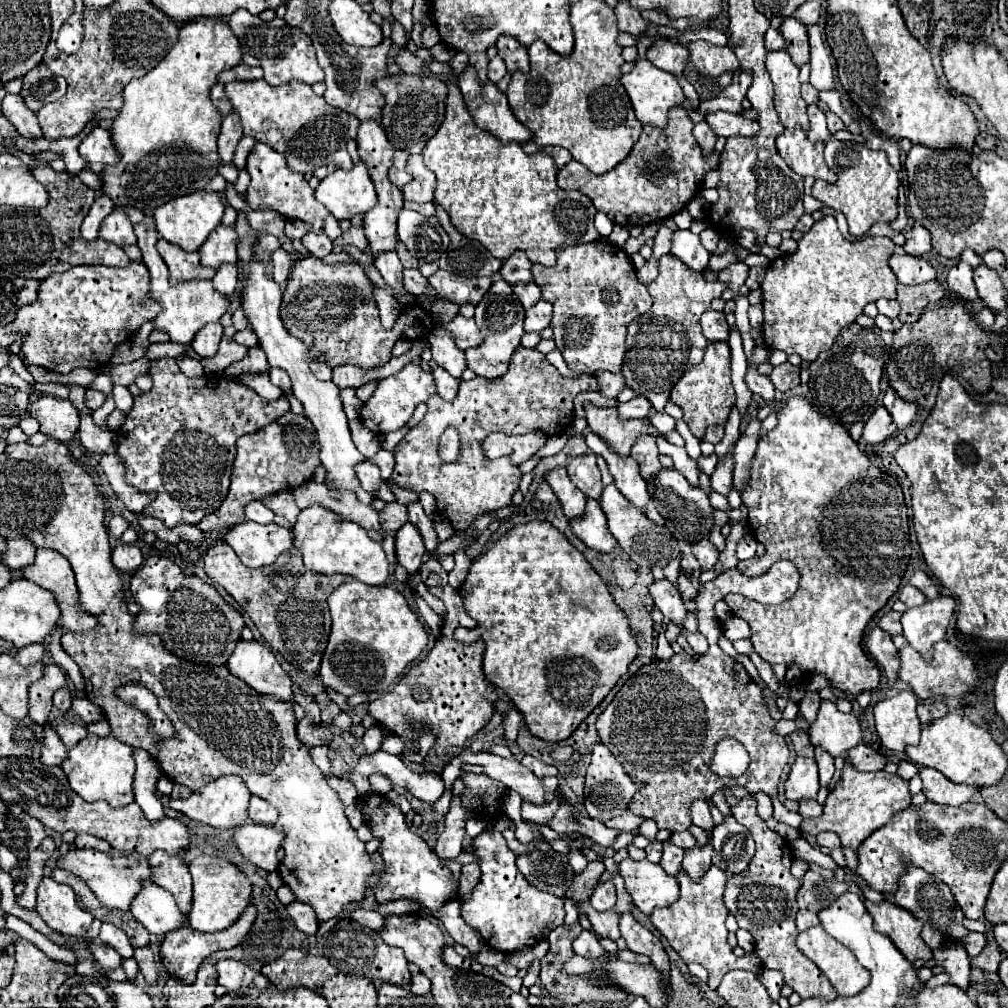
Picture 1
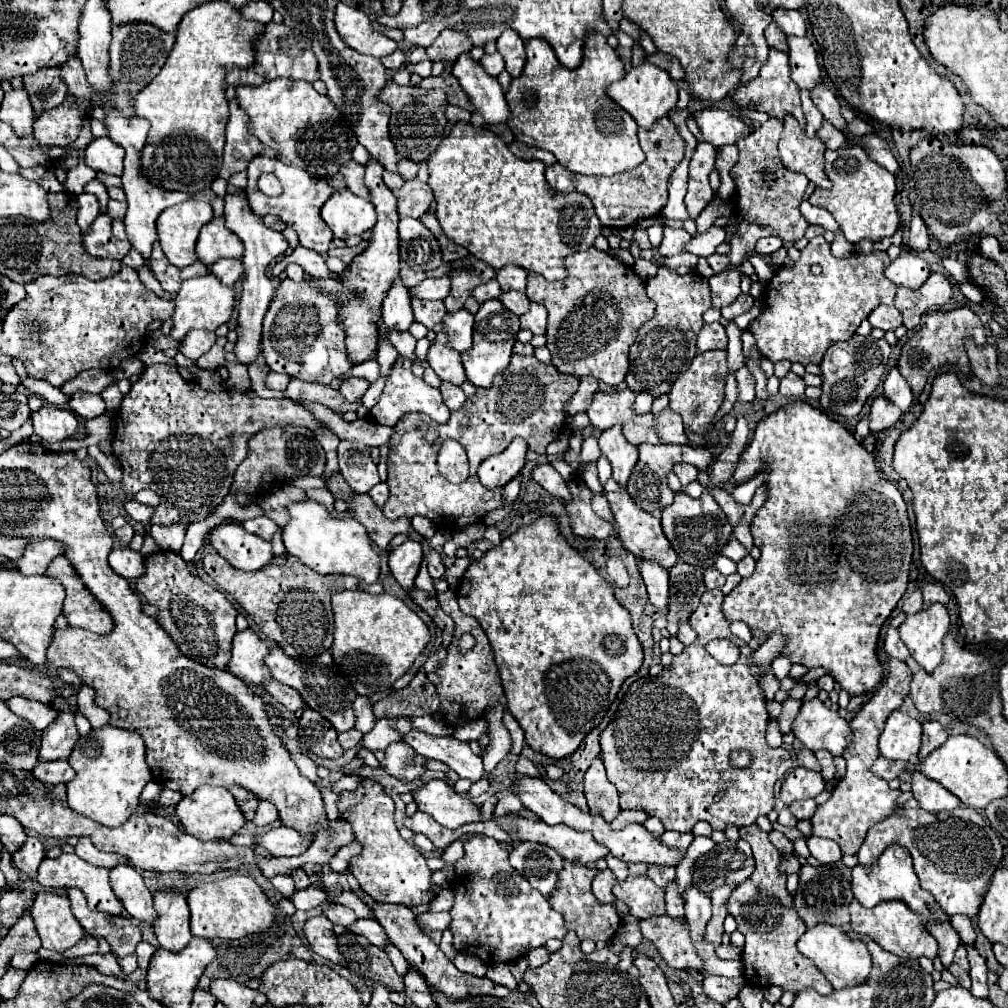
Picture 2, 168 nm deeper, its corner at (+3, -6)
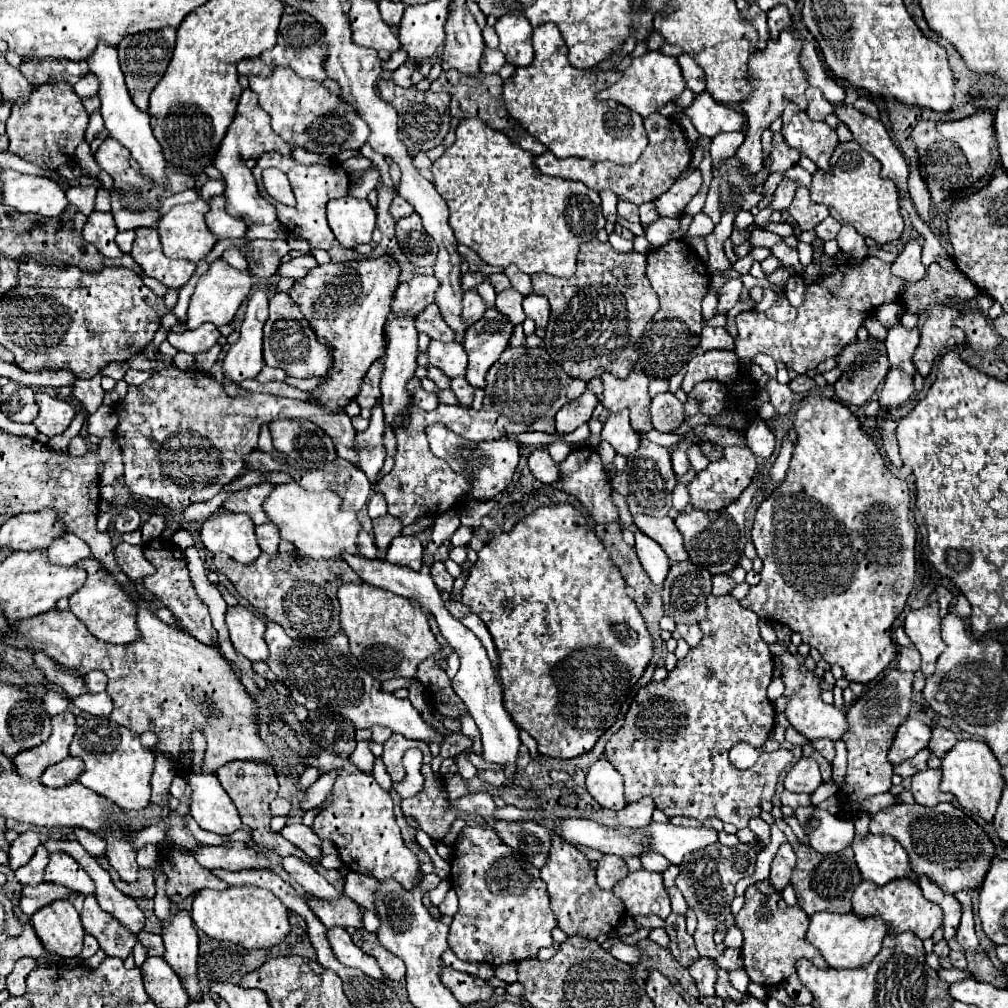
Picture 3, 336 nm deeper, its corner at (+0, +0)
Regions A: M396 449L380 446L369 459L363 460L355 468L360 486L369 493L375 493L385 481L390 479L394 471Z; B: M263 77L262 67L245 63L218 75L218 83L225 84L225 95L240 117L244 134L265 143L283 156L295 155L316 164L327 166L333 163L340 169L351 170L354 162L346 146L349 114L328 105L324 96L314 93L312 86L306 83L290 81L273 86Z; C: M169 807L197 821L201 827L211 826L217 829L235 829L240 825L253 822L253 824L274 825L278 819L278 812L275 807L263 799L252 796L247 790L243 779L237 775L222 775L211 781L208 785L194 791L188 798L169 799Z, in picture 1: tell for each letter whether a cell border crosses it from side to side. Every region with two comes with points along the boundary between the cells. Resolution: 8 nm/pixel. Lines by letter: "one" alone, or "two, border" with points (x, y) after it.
A: two, border (368, 459), (379, 469), (379, 474), (385, 480)
B: two, border (261, 78), (232, 80), (225, 84)
C: two, border (252, 796), (247, 806), (247, 819), (249, 821)

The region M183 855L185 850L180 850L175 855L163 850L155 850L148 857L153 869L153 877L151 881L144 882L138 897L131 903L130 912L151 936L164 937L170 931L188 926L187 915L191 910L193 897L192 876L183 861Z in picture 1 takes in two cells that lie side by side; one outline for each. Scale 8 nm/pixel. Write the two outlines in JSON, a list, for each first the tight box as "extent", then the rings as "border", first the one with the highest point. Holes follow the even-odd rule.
[{"extent":[148,850,193,915],"border":[[[155,850],[148,859],[153,869],[151,881],[172,893],[182,913],[188,915],[193,897],[192,876],[183,861],[183,855],[185,850],[180,850],[175,855]]]},{"extent":[131,881,188,936],"border":[[[146,881],[138,897],[131,903],[131,914],[151,936],[162,936],[188,926],[175,897],[155,882]]]}]

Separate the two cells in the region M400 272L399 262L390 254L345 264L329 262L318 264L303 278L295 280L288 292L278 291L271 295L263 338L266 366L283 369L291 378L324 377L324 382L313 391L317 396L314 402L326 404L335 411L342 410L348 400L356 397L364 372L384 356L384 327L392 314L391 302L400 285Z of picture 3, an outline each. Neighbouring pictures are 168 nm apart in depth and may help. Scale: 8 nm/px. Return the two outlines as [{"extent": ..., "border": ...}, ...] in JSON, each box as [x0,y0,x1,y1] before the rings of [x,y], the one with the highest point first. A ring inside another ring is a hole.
[{"extent":[288,254,401,411],"border":[[[381,254],[381,257],[375,259],[360,259],[345,264],[335,262],[318,264],[307,275],[293,283],[293,287],[288,291],[291,298],[302,308],[311,328],[314,328],[315,334],[318,334],[319,341],[326,343],[333,351],[333,367],[327,372],[324,382],[314,389],[313,392],[317,396],[314,402],[326,404],[327,408],[332,408],[335,411],[342,410],[348,400],[356,397],[364,372],[367,372],[370,365],[377,359],[384,356],[384,344],[386,343],[384,327],[392,314],[391,302],[398,285],[400,285],[400,272],[401,268],[396,257],[390,254]]]},{"extent":[263,291,333,378],"border":[[[278,291],[269,298],[263,338],[263,360],[266,366],[283,369],[291,378],[325,378],[333,367],[332,349],[319,341],[318,334],[315,334],[302,308],[295,303],[289,292]]]}]

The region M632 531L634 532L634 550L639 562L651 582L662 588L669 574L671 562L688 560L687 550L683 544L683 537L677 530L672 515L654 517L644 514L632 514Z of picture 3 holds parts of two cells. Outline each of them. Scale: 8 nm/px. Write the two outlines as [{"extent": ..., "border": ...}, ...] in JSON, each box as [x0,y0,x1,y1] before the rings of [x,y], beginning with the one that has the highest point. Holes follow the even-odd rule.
[{"extent":[632,514,688,562],"border":[[[632,514],[632,524],[636,530],[653,539],[665,551],[670,562],[688,560],[683,537],[677,530],[672,515],[654,517],[644,514]]]},{"extent":[631,526,671,588],"border":[[[631,526],[634,532],[634,550],[639,558],[639,562],[651,582],[658,588],[662,588],[669,574],[671,562],[667,558],[665,551],[647,535],[636,530],[636,526]]]}]

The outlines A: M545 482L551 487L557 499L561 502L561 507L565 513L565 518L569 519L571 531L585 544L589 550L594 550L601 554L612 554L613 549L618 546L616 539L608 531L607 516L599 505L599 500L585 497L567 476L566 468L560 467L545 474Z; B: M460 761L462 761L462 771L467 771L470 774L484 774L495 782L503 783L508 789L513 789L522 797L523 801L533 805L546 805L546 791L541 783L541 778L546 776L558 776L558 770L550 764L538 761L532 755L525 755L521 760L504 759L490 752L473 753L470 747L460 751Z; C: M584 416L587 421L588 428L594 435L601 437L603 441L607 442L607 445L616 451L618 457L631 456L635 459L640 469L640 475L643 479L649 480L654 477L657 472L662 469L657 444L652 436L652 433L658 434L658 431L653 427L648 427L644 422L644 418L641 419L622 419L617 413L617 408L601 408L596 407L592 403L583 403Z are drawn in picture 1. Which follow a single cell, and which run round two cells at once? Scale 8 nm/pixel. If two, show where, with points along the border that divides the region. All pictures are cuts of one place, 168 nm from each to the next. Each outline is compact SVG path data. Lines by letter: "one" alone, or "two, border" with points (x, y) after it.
A: two, border (588, 498), (582, 515), (570, 521)
B: two, border (520, 760), (523, 765), (540, 778)
C: two, border (651, 433), (643, 432), (634, 441), (630, 447), (630, 455)

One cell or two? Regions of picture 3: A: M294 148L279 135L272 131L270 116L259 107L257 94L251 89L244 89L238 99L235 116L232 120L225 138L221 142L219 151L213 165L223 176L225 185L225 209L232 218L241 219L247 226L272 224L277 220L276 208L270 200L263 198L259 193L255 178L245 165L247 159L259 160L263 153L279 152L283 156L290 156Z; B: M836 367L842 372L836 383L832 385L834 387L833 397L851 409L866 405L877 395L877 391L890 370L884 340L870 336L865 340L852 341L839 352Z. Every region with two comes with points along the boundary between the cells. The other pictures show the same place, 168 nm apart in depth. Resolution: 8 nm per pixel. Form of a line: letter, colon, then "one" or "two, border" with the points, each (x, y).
A: one
B: one

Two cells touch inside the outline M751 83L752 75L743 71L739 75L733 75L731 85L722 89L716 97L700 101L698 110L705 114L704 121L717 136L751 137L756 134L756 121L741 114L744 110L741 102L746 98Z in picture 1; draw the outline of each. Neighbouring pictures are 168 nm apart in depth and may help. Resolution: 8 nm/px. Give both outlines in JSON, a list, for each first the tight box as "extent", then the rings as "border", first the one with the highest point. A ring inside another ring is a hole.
[{"extent":[699,71,752,114],"border":[[[743,71],[739,75],[733,75],[733,82],[729,87],[722,89],[716,97],[700,101],[699,112],[706,114],[714,111],[727,111],[733,113],[742,113],[741,102],[746,98],[747,90],[752,83],[752,75]]]},{"extent":[704,110,758,138],"border":[[[723,110],[706,113],[704,121],[710,125],[717,136],[722,135],[726,138],[731,136],[751,137],[756,134],[758,129],[755,120],[748,119],[740,113]]]}]

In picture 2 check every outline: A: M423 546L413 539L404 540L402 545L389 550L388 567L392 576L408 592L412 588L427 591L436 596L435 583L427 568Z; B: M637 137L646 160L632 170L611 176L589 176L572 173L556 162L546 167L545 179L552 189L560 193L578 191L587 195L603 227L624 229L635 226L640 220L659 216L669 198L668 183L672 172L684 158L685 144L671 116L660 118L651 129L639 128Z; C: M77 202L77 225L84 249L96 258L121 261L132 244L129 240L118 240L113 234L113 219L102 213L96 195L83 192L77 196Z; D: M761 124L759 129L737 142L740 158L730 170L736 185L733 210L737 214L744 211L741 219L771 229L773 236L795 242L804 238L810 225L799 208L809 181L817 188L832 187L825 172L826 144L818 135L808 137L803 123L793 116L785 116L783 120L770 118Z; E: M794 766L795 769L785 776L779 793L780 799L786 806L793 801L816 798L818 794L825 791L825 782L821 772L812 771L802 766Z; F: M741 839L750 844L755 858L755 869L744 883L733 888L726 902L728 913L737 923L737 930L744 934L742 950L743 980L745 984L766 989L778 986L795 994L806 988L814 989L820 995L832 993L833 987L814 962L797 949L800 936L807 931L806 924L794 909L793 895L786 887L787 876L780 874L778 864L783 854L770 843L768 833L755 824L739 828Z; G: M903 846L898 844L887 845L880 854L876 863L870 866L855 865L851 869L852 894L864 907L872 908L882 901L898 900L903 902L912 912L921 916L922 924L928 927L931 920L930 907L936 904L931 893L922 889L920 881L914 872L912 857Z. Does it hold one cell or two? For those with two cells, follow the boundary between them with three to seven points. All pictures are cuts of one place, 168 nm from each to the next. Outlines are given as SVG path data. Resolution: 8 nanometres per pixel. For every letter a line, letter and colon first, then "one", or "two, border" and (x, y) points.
A: two, border (423, 558), (414, 580), (415, 587)
B: one
C: two, border (102, 213), (91, 223), (86, 231), (81, 232)
D: two, border (783, 120), (781, 133), (776, 145), (780, 160), (787, 168), (800, 172), (809, 180)
E: one
F: one
G: one

